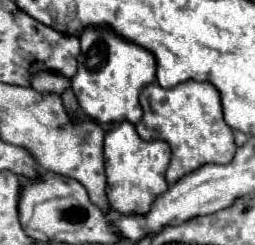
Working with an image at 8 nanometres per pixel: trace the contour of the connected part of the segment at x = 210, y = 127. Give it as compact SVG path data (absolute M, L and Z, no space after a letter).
M189 80L189 82L177 84L173 88L161 88L157 82L151 82L141 90L141 106L143 106L143 118L135 126L137 134L143 140L163 140L171 146L173 156L171 156L171 164L167 168L167 182L169 184L175 184L177 180L181 180L189 172L201 168L203 164L229 164L231 162L237 146L233 142L233 130L223 120L219 92L215 90L213 84Z

